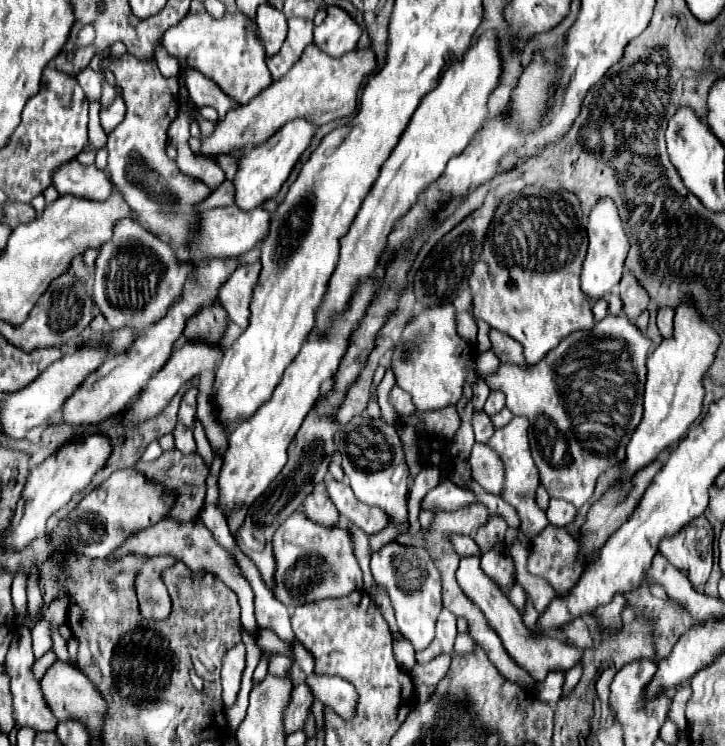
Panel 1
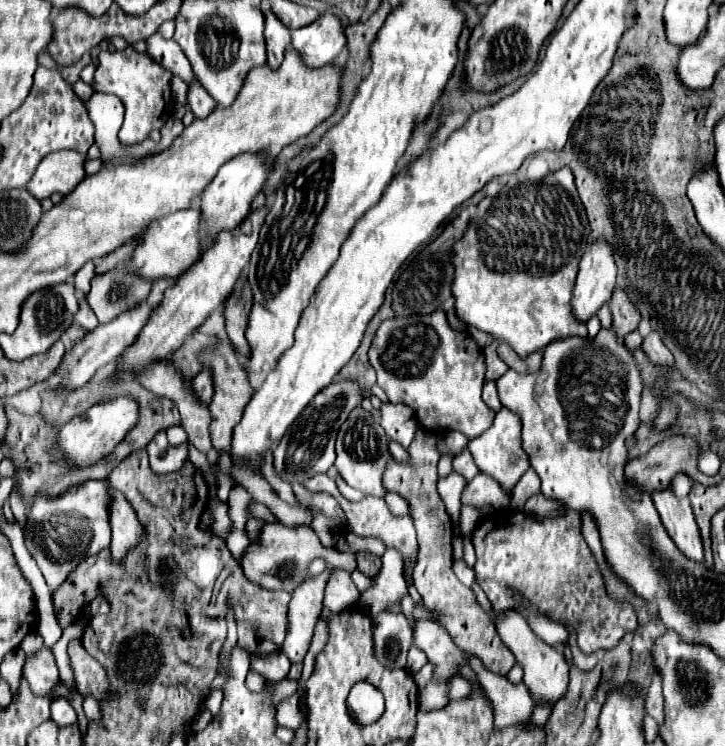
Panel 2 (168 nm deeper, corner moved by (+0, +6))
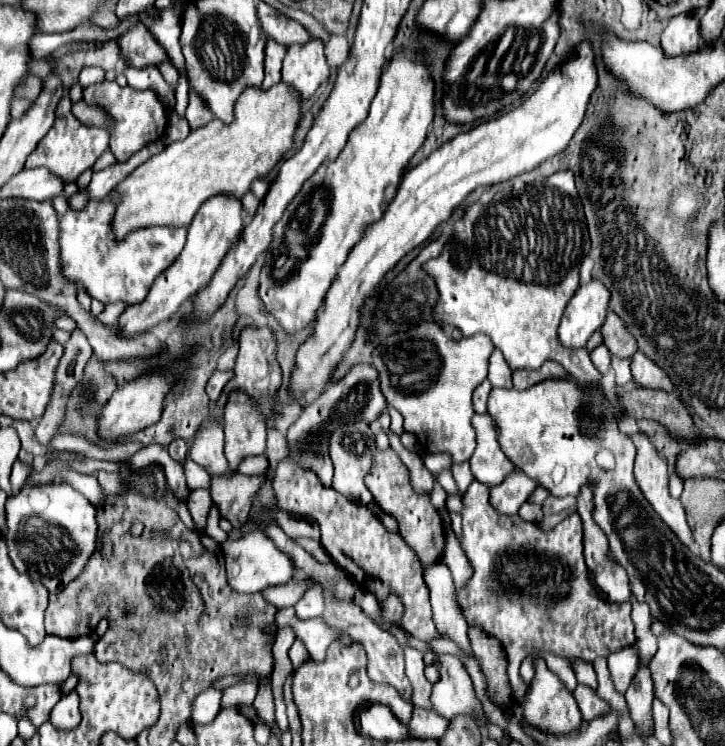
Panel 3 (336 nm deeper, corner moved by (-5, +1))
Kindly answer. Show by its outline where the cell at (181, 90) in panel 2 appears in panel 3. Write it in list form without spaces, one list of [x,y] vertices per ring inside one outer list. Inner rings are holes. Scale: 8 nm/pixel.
[[[164,63],[164,65],[158,67],[158,69],[160,69],[164,81],[166,81],[172,89],[176,89],[176,87],[178,87],[178,81],[180,81],[180,73],[178,73],[178,69],[176,69],[172,63]]]

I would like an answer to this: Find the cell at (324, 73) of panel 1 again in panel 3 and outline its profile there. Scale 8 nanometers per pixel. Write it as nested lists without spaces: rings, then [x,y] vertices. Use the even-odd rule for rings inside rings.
[[[284,81],[266,91],[260,87],[242,91],[234,105],[234,121],[230,125],[212,119],[208,125],[190,131],[186,139],[166,145],[162,153],[136,167],[108,193],[116,201],[112,219],[116,239],[124,239],[138,227],[188,227],[208,197],[218,193],[242,197],[252,181],[268,177],[282,155],[294,147],[294,135],[302,117],[300,109],[300,93]]]

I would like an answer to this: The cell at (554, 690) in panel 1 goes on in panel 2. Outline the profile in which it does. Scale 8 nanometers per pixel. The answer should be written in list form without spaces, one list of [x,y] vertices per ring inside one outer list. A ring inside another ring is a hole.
[[[491,674],[491,678],[481,680],[481,686],[493,700],[497,730],[525,722],[535,708],[535,702],[523,684],[511,684],[507,678]]]

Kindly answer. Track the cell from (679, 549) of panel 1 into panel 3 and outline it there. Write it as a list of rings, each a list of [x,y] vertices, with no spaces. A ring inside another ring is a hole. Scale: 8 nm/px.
[[[634,433],[632,435],[632,441],[636,445],[636,463],[634,463],[634,477],[636,477],[636,483],[638,487],[642,489],[642,493],[646,495],[646,499],[650,501],[650,505],[654,507],[654,511],[662,517],[662,521],[676,533],[676,537],[686,545],[690,547],[694,543],[694,537],[692,537],[692,531],[688,527],[688,521],[686,521],[686,511],[682,507],[682,503],[678,503],[678,499],[672,499],[670,493],[668,493],[668,465],[664,459],[660,459],[660,455],[656,453],[654,445],[650,443],[650,439],[644,435],[644,433]]]

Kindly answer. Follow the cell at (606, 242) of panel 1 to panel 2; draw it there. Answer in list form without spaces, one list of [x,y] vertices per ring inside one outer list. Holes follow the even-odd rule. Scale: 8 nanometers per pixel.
[[[603,240],[591,244],[589,252],[579,262],[579,274],[571,298],[573,318],[577,318],[577,322],[587,322],[611,298],[615,274],[617,266],[613,260],[613,248]]]

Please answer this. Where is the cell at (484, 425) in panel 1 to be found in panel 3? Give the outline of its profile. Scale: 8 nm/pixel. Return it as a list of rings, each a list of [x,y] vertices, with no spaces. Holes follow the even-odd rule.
[[[426,451],[422,455],[422,461],[432,475],[438,475],[442,471],[452,469],[452,455],[450,453],[430,453],[430,451]]]

